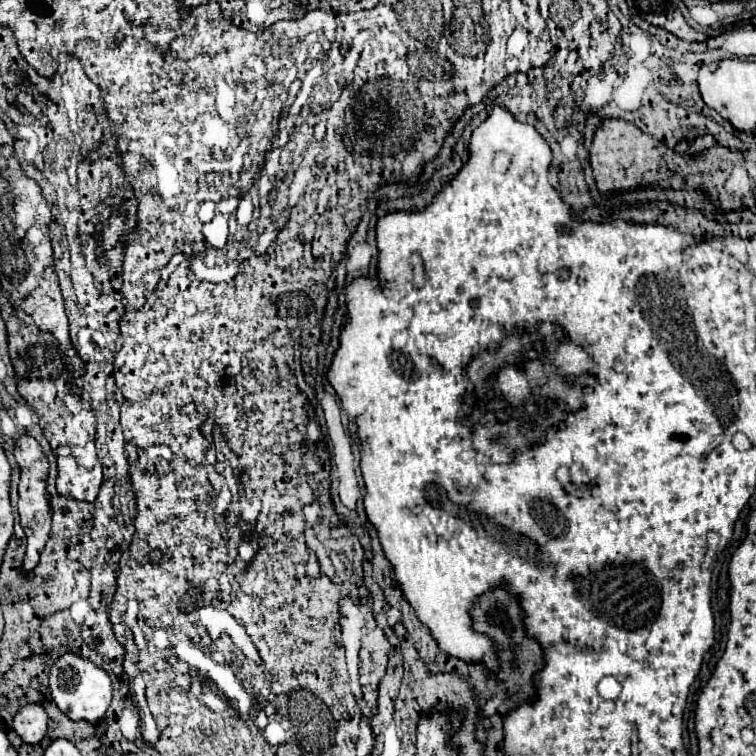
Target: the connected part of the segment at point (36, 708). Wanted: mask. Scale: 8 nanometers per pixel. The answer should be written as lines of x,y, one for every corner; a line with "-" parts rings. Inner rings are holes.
26,704
14,716
14,730
26,744
38,744
46,736
48,714
42,704

